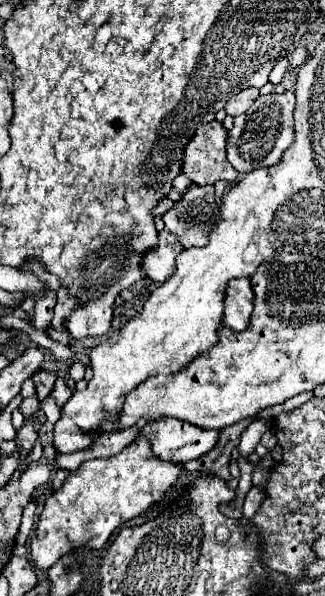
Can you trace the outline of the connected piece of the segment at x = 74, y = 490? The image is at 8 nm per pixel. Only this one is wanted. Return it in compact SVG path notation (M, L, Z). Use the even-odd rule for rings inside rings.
M136 440L116 456L82 464L76 472L68 474L60 490L50 492L46 498L38 526L30 538L30 558L34 566L48 570L56 560L76 548L102 548L120 524L162 500L178 478L180 468L152 456L148 440Z

